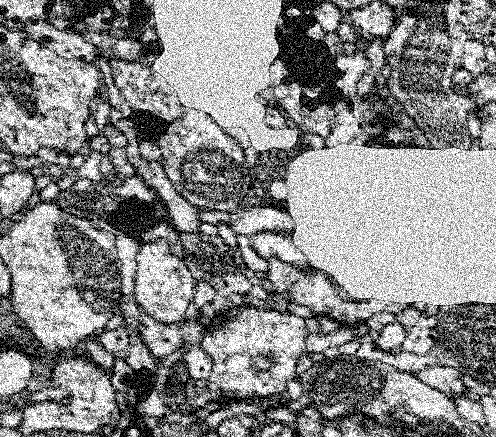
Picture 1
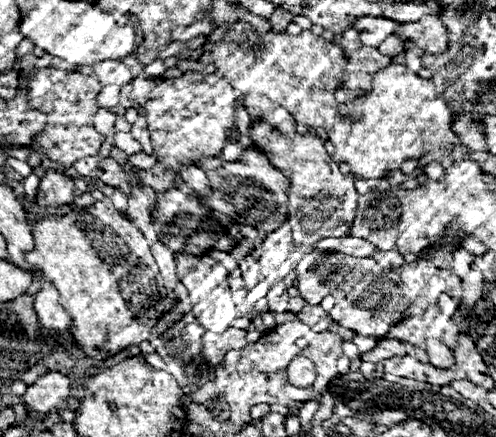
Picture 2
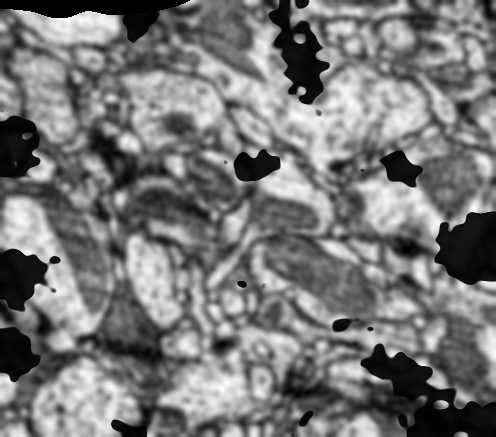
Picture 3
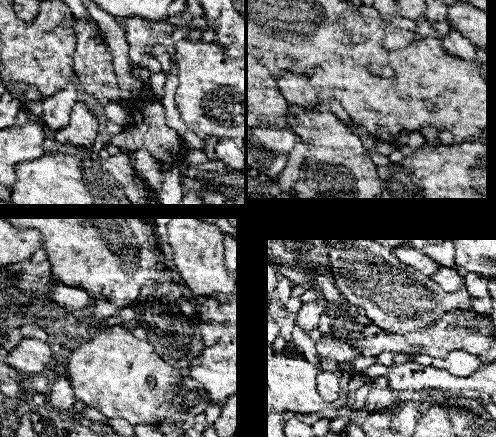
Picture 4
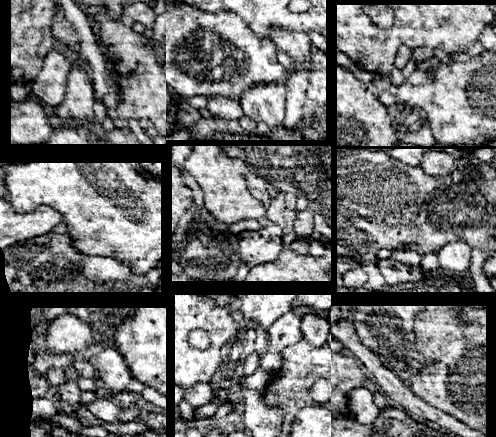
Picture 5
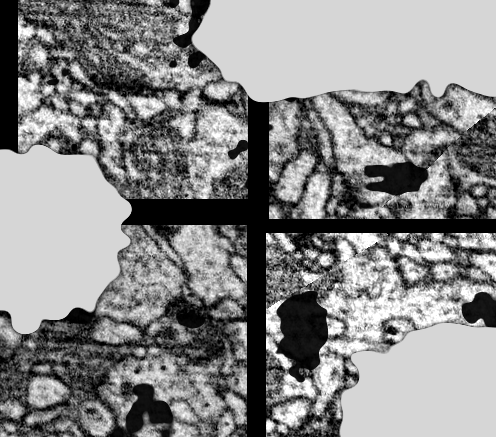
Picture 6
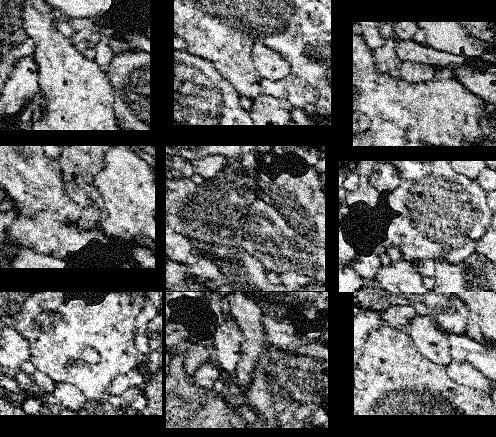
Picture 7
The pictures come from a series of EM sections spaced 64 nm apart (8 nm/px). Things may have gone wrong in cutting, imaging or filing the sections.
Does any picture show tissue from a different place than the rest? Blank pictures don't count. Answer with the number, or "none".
none

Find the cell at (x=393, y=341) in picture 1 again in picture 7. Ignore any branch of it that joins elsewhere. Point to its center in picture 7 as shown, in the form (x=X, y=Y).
(x=401, y=316)

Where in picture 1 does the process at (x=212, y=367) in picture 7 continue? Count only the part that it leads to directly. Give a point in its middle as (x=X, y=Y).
(x=232, y=431)

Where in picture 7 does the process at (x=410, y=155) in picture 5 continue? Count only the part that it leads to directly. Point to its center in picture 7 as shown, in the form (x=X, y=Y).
(x=368, y=264)

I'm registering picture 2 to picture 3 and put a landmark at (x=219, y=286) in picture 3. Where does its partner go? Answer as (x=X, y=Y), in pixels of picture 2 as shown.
(x=272, y=290)

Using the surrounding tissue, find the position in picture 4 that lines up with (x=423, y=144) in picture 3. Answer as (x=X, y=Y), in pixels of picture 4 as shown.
(x=479, y=149)

